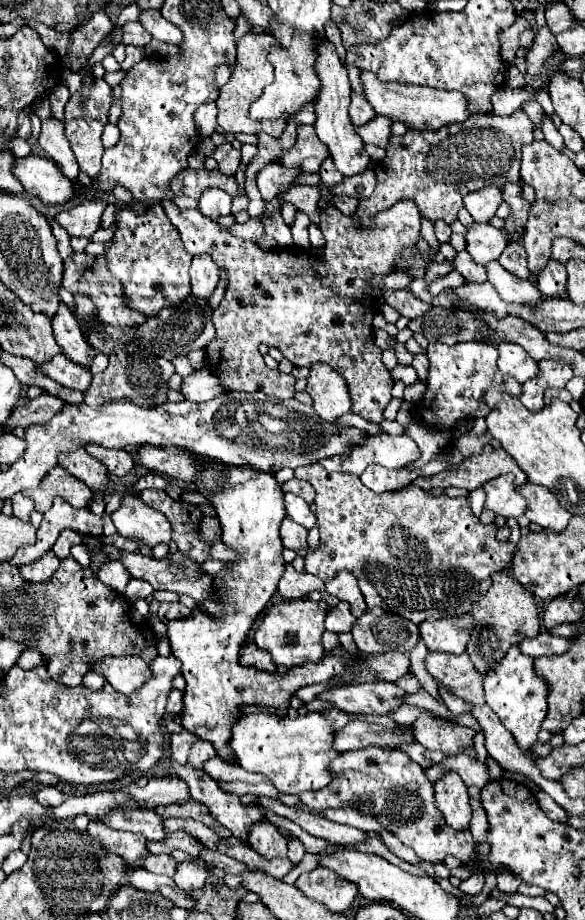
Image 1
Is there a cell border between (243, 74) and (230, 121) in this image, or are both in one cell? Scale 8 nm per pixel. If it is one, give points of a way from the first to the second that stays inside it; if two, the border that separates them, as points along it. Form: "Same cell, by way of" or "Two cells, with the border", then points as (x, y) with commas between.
Same cell, by way of (233, 94)

